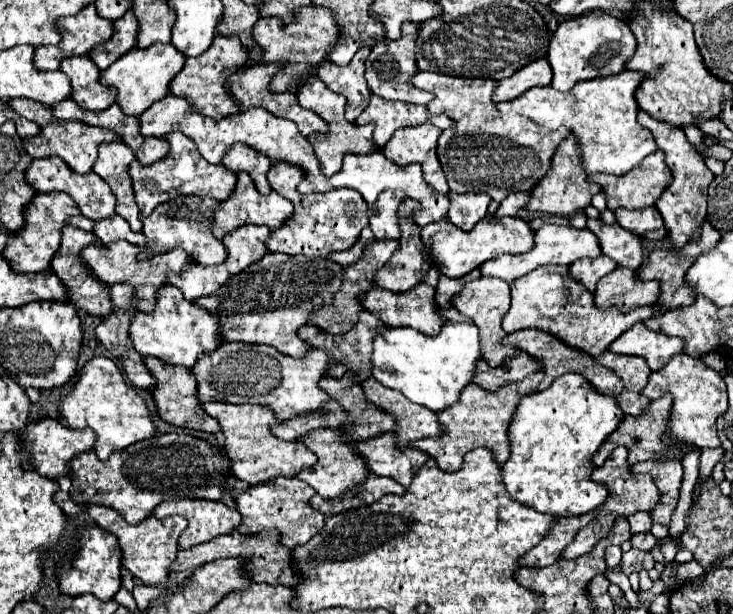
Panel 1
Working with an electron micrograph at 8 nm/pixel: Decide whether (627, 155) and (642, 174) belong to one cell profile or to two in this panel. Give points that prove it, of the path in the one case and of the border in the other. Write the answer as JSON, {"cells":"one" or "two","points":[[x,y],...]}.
{"cells":"two","points":[[589,177],[594,174],[625,175],[625,173],[639,165],[643,159],[646,159],[658,150]]}

